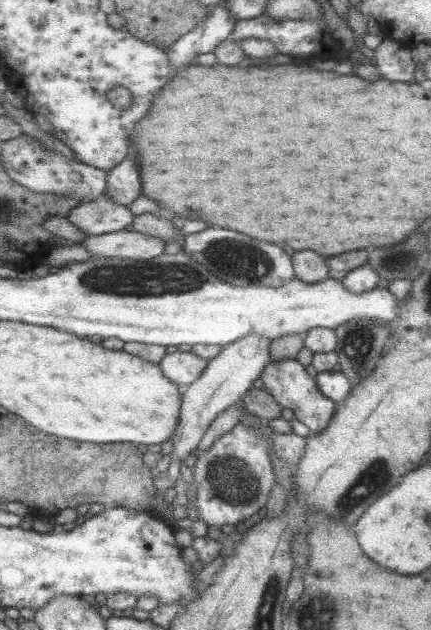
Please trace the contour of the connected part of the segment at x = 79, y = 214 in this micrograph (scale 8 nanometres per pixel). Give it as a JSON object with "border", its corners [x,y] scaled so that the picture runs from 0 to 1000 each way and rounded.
{"border":[[[246,308],[218,319],[188,322],[155,341],[183,367],[209,375],[283,367],[313,344],[297,325],[278,325]]]}

